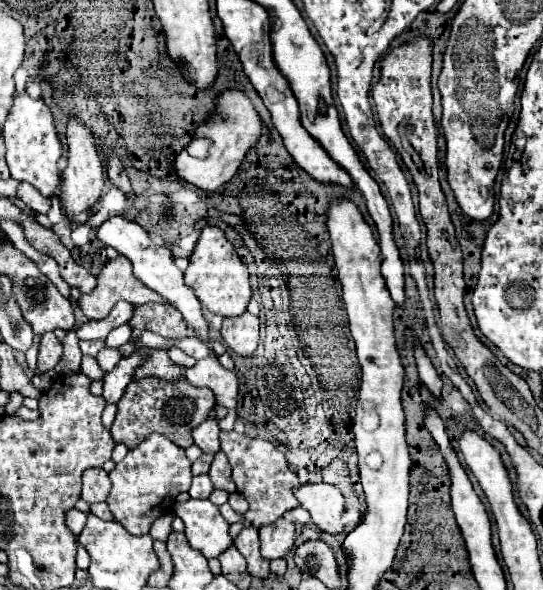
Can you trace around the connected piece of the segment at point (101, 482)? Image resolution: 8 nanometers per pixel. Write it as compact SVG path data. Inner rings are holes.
M89 468L83 472L81 498L91 506L97 502L105 502L111 490L111 480L103 468Z

